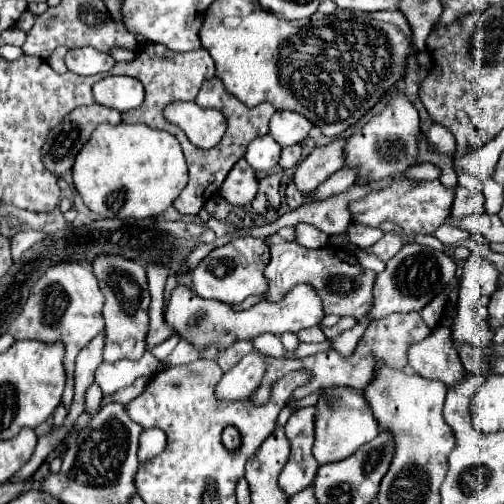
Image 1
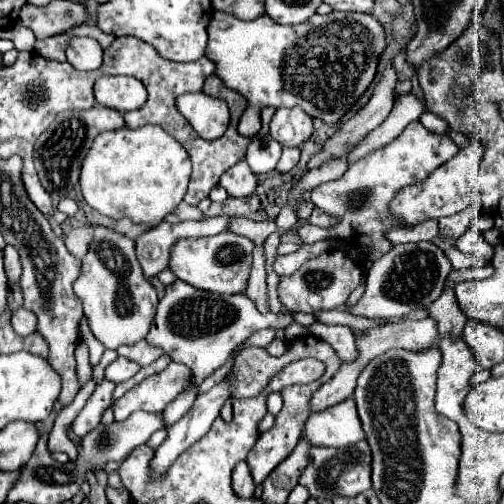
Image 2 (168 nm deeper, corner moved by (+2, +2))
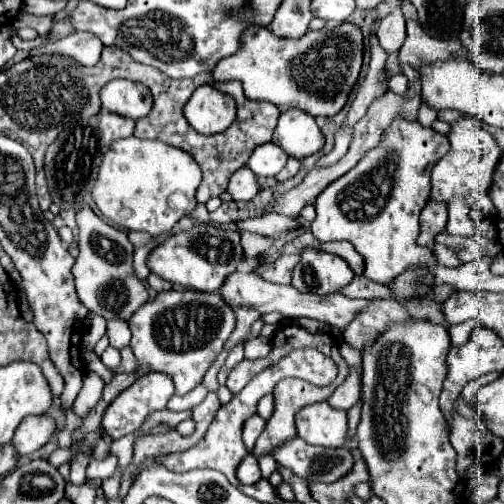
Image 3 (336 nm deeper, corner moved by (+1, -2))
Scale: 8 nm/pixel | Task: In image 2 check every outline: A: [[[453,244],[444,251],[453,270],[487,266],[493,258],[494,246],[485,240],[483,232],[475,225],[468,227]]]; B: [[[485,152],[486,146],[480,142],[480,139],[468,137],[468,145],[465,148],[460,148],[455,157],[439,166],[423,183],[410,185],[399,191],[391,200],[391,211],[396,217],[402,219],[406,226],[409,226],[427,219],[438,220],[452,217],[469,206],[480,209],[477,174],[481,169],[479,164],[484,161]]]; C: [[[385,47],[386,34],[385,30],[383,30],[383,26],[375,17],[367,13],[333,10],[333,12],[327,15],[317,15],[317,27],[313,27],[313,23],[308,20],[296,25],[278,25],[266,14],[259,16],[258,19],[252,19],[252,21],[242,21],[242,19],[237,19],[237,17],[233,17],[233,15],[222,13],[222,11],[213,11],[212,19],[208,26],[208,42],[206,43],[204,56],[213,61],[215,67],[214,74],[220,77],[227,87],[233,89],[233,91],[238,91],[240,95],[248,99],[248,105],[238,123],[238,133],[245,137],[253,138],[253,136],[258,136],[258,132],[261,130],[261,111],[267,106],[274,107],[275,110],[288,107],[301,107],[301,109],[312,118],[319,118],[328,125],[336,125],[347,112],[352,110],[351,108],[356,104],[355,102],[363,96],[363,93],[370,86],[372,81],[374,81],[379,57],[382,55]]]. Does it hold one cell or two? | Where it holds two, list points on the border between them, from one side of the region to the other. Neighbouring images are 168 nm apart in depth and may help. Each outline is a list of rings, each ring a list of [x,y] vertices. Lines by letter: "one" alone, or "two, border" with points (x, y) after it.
A: two, border (453, 246), (456, 246), (464, 253), (477, 253), (490, 261)
B: one
C: one

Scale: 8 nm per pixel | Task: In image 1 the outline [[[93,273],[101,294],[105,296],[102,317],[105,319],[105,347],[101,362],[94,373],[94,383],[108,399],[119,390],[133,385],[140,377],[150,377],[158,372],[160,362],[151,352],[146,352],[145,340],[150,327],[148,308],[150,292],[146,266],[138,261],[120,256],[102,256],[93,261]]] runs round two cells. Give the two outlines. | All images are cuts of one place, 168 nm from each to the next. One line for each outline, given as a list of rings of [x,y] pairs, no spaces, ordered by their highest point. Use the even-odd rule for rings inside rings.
[[[102,256],[93,261],[92,267],[99,290],[105,296],[102,317],[105,319],[106,336],[102,357],[108,362],[120,360],[139,362],[146,352],[145,340],[150,327],[148,308],[151,297],[146,266],[129,258]]]
[[[145,352],[139,362],[120,360],[108,362],[104,360],[94,373],[94,383],[102,391],[102,398],[108,399],[119,390],[133,385],[140,377],[150,377],[158,372],[160,362],[151,352]]]

